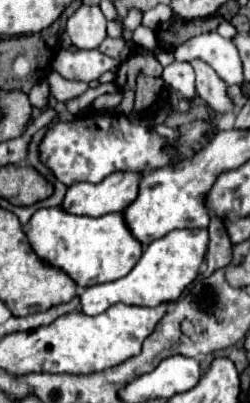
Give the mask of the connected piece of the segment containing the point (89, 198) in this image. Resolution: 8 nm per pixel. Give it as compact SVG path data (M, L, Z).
M113 173L101 183L75 183L67 189L63 211L71 215L101 217L107 213L121 213L135 197L139 173Z

